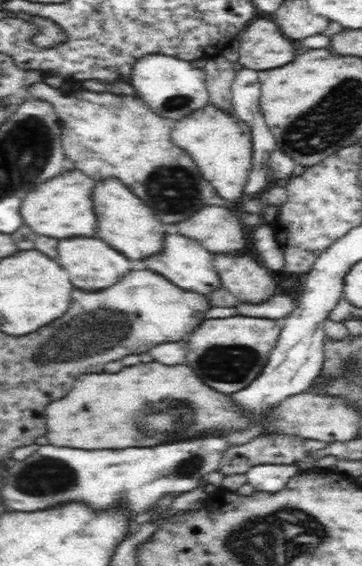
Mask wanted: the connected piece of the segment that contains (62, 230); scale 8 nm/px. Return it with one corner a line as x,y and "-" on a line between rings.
63,170
42,184
38,190
34,190
30,196
26,196
20,208
20,218
22,222
37,234
46,238
56,238
56,240
66,240
66,238
78,238
78,236
94,236
96,234
96,218
92,210
90,200
90,190
94,186
95,180
89,176
84,176
78,170

